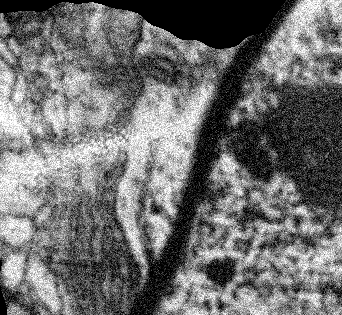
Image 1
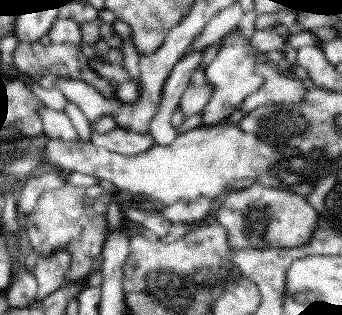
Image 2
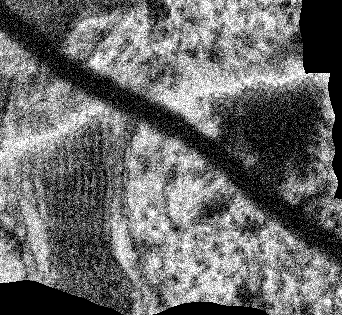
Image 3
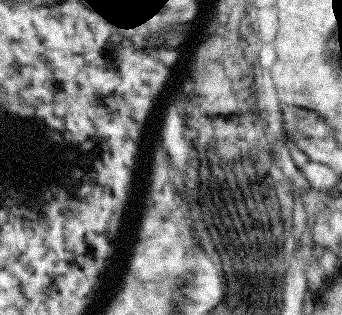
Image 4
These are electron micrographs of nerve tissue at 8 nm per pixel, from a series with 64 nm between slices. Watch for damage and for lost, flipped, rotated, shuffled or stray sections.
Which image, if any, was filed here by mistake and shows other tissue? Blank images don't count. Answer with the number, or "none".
2

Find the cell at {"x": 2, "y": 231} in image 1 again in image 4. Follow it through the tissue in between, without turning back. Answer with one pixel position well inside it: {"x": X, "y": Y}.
{"x": 320, "y": 177}

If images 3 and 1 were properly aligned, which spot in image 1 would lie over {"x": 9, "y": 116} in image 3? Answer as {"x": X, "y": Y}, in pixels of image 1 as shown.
{"x": 57, "y": 197}

